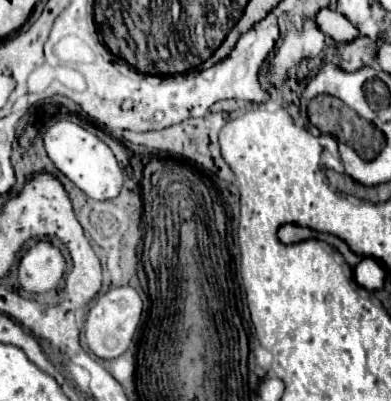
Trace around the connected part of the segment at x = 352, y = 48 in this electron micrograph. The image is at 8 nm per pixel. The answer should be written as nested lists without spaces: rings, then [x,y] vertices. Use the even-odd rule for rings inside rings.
[[[357,37],[347,43],[337,43],[337,57],[343,71],[357,71],[375,59],[375,43],[369,37]]]

